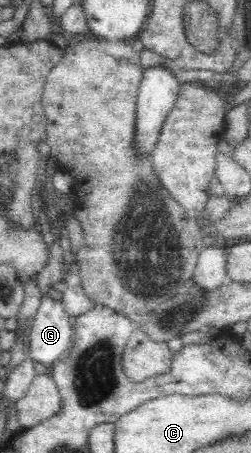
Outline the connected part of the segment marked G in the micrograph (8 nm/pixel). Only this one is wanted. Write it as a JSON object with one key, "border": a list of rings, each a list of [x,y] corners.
{"border":[[[43,296],[30,323],[27,355],[47,369],[70,349],[74,318],[66,313],[62,301]]]}

